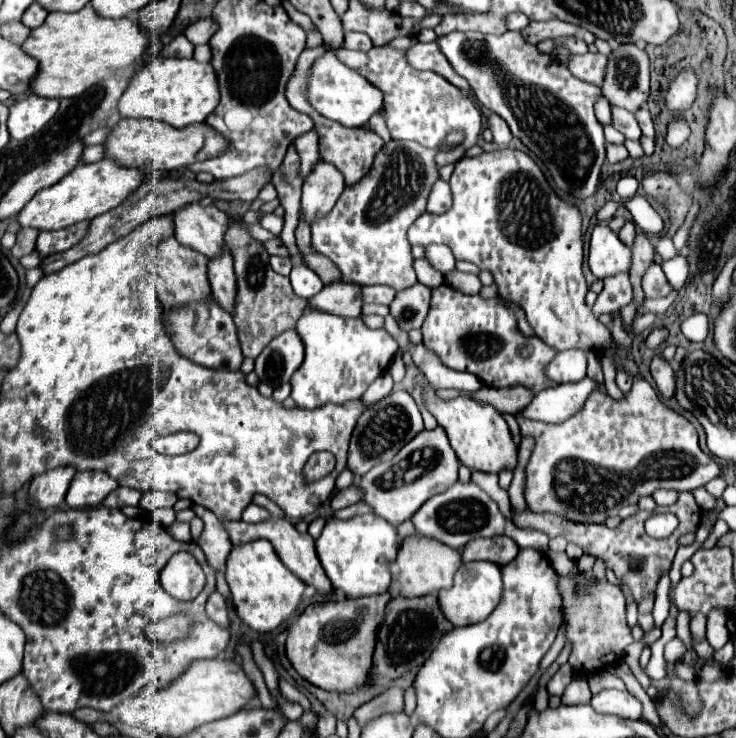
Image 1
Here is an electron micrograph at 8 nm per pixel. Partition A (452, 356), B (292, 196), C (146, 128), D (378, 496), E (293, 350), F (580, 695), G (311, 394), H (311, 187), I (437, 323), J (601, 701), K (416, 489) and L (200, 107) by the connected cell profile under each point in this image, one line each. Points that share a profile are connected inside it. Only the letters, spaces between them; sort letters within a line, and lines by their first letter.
A I
B
C
D K
E
F
G
H
J
L

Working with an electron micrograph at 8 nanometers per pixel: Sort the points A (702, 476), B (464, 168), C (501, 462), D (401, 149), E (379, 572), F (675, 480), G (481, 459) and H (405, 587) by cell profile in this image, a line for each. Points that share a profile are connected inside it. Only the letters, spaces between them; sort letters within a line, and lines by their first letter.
A F
B
C G
D
E
H

